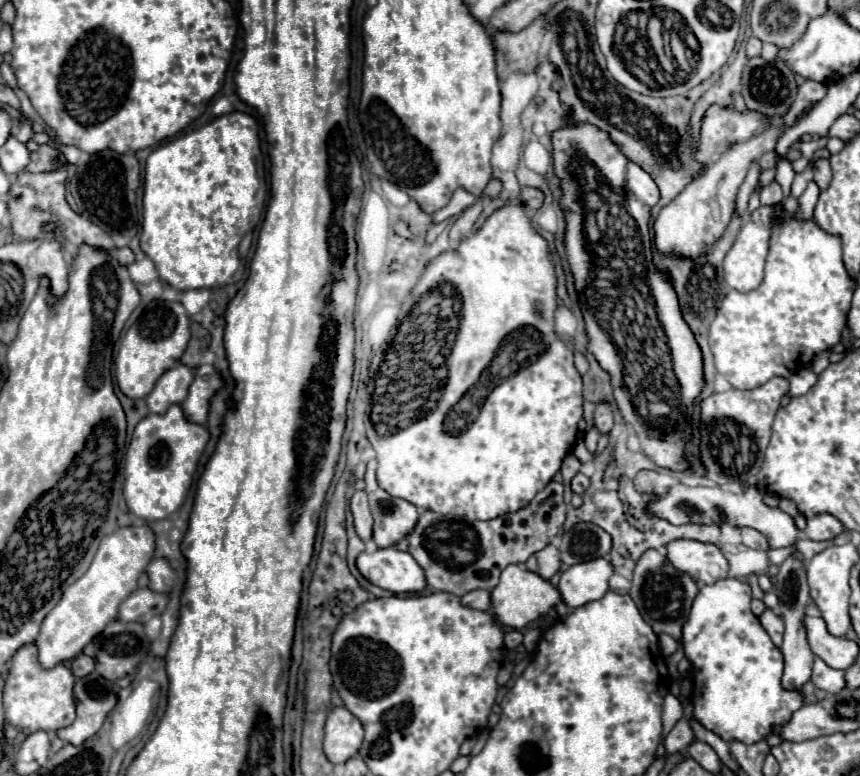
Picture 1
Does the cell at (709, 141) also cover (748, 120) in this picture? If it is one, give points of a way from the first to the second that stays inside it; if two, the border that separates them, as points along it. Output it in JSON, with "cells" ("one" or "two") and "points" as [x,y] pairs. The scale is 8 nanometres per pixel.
{"cells":"one","points":[[733,136]]}

